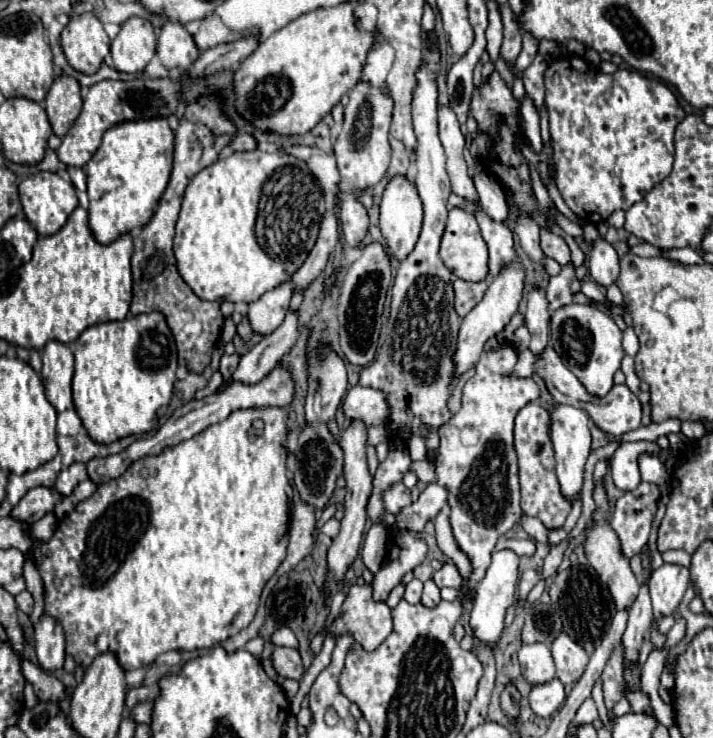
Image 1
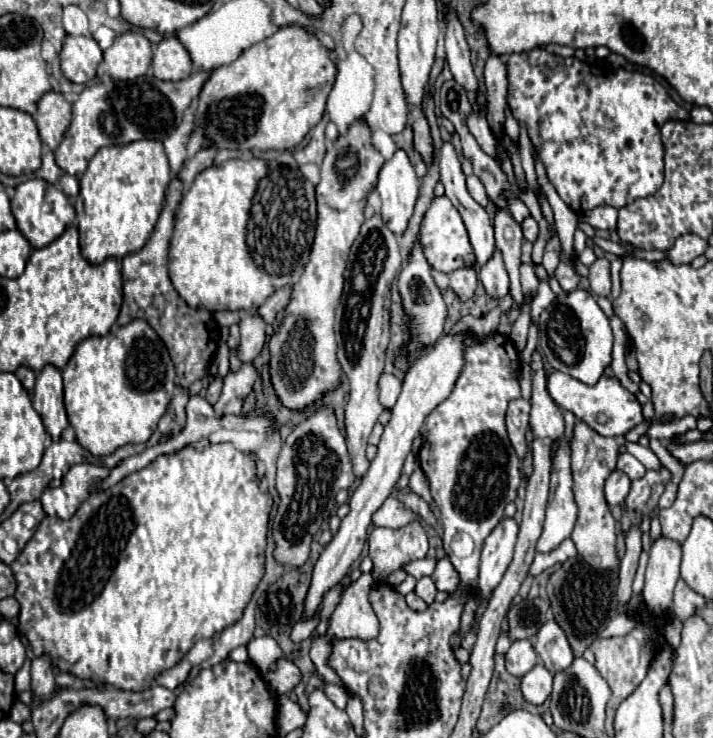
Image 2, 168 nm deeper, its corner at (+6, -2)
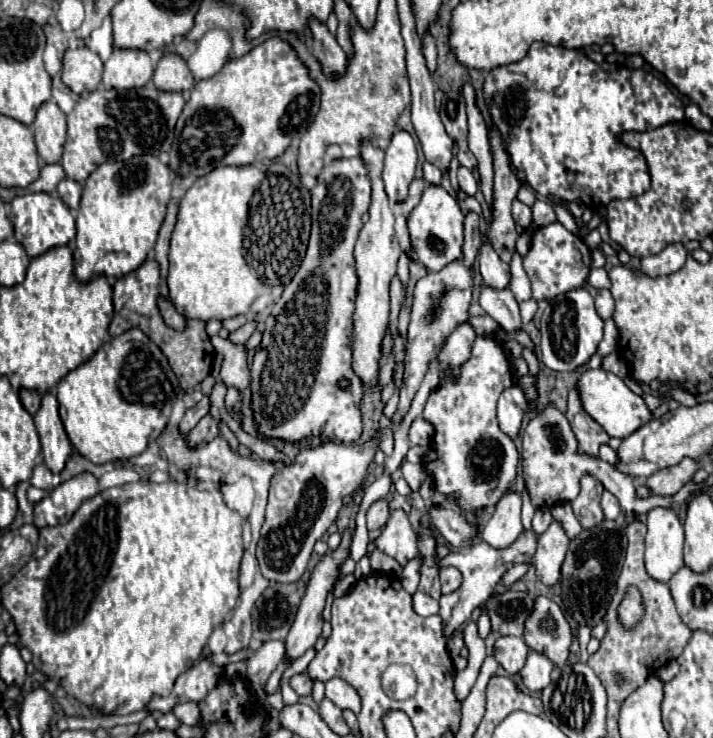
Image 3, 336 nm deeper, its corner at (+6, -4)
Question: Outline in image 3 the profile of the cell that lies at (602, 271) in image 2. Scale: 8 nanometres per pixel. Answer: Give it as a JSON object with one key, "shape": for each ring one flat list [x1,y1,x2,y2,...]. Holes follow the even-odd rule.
{"shape":[[599,289,597,291,597,297,595,297,595,307,597,307,597,313,603,317,603,319,609,319,613,315,613,295,609,289]]}

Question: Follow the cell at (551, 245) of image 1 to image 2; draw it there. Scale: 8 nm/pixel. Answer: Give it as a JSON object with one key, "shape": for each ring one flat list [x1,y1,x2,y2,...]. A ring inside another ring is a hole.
{"shape":[[527,217,527,219,521,223,521,227,523,227,523,237,525,237,525,239,529,239,531,243,535,243,537,233,539,233,535,219,533,219,533,217]]}

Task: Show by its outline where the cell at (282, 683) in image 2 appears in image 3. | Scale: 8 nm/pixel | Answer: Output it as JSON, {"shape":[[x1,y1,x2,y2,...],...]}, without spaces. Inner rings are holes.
{"shape":[[307,673,293,675,293,677,289,679,289,685,293,687,293,691,295,691,297,695,309,695,311,689,313,689,313,681,311,681,311,677,309,677]]}

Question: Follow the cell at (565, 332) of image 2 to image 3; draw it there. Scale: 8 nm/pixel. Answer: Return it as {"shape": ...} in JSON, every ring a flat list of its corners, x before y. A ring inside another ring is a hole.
{"shape":[[579,287,559,297,553,297,541,317,541,361,559,373,573,373,575,369,587,365,587,361,597,353,603,339,603,319,599,317,593,297,587,289]]}

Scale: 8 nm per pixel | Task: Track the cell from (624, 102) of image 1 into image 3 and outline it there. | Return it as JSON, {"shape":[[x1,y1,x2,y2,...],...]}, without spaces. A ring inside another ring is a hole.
{"shape":[[537,41,537,43,531,45,531,49,529,49,529,53,527,53,525,59,521,59,517,63,511,63,511,65,503,65,503,67,493,69,487,75,483,89,485,89,485,95,487,95,491,117,493,117,495,125,497,125,497,129,505,137,507,151,511,155,511,163,517,169,521,167,525,171,531,189,535,189,541,197,547,197,547,199,551,199,555,203,559,203,559,201,579,201,579,203,583,203,585,207,591,207,591,209,605,207,613,199,629,199,629,197,643,195,651,187,651,175,647,173,647,161,643,161,643,153,639,153,637,149,631,149,631,147,623,145,617,135,621,135,623,131,657,129,659,125,665,125,665,123,671,123,671,121,683,121,685,119,685,107,683,107,683,103,655,75,645,73,641,69,627,69,627,67,619,67,619,65,611,65,611,63,595,63,595,61,587,59,583,53,579,53,579,51,571,51,571,49,565,49,565,47,547,45,547,43,541,43,541,41]]}

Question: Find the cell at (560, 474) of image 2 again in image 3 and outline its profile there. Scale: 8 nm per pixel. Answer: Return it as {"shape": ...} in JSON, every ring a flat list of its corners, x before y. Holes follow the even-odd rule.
{"shape":[[553,521,549,529,539,537,537,551,533,557,533,565,537,569,537,577,545,585,553,585,561,579,561,563,565,559,569,547,569,537,559,521]]}

